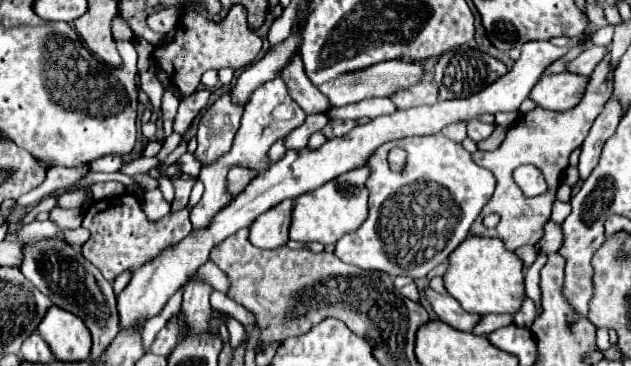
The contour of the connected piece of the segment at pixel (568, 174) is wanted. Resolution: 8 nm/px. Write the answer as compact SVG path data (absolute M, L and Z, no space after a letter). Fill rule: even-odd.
M575 149L573 153L571 153L571 157L569 157L569 167L565 169L565 173L563 173L563 181L565 183L573 183L575 179L577 179L577 159L579 159L579 149Z

